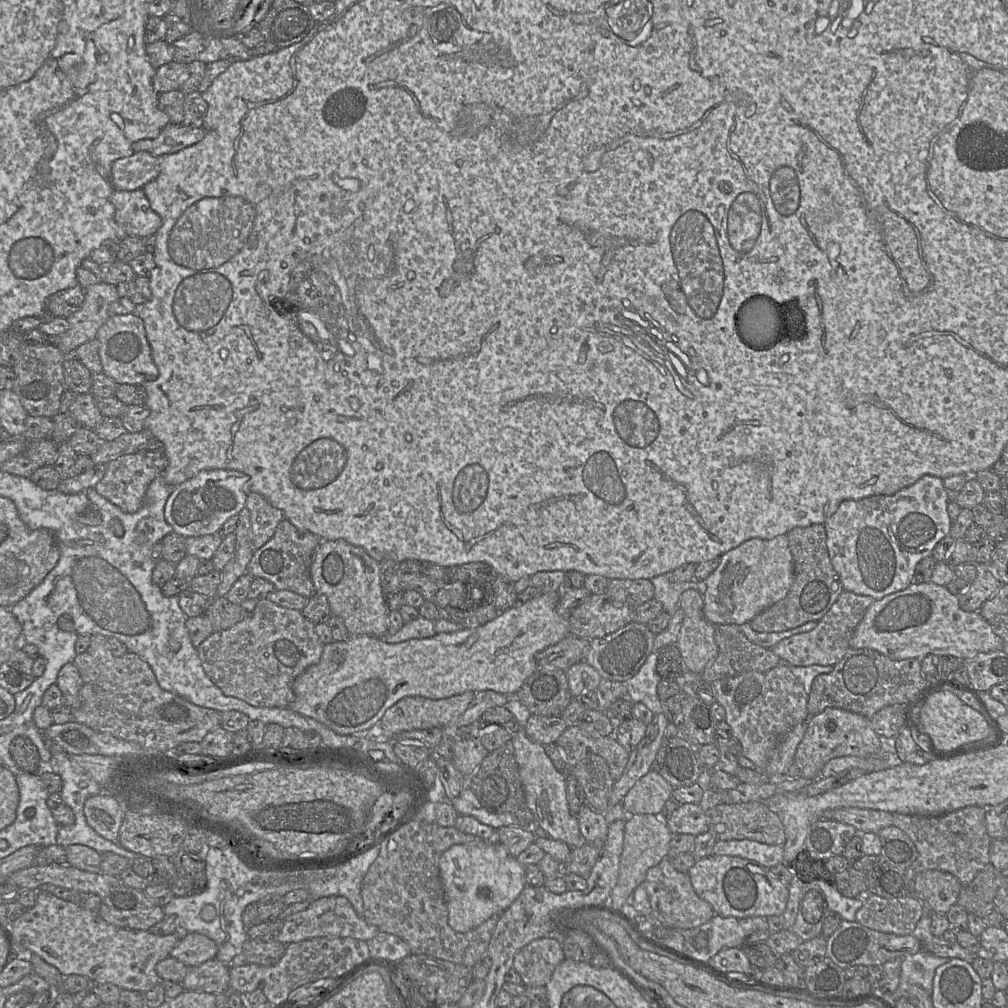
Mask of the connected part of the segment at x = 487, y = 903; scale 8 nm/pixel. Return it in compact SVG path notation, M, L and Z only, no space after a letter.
M498 842L451 846L440 857L439 874L446 896L448 923L458 932L467 932L493 915L500 915L526 886L525 866Z

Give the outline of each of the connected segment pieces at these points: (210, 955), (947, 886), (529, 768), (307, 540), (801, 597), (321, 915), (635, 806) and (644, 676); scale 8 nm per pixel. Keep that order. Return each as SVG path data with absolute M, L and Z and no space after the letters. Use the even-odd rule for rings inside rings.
M192 932L182 935L178 944L170 952L170 956L188 967L198 966L216 958L218 947L209 937Z
M926 870L917 874L914 887L933 912L946 914L957 903L962 884L948 872Z
M520 728L512 738L516 762L525 790L527 805L535 824L548 833L550 838L565 842L571 849L585 844L577 818L569 811L565 775L552 764L543 745L531 740Z
M284 518L277 526L273 537L253 553L247 573L271 582L275 590L290 590L308 599L315 593L310 578L310 567L315 549L321 541L319 536L300 531Z
M823 524L795 527L788 533L789 549L794 562L794 582L788 594L749 623L757 632L782 632L812 620L820 620L844 591L839 574L834 569L826 544Z
M328 896L318 898L312 901L307 909L288 916L277 940L284 945L316 937L351 937L370 941L379 932L376 926L369 924L363 916L358 915L346 897Z
M651 769L626 793L622 800L627 815L660 815L665 803L672 797L673 787Z
M652 651L636 675L626 681L627 697L632 703L641 702L654 714L663 712L657 685L661 680L657 672L658 652Z

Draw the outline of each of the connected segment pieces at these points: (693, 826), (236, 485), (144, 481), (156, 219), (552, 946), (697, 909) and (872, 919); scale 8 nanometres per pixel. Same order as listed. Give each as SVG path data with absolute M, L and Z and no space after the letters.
M681 804L666 819L672 834L691 834L697 836L708 831L710 819L699 804Z
M203 470L173 488L165 505L165 519L173 532L184 538L220 533L223 524L245 507L248 480L248 475L236 470Z
M135 452L110 461L94 489L122 511L135 513L142 507L147 488L159 473L141 452Z
M142 188L134 191L115 190L111 202L115 208L115 221L127 236L145 238L160 229L162 219L151 208Z
M555 935L533 940L514 956L513 967L524 986L545 986L565 955L561 939Z
M666 857L648 869L644 886L651 905L651 918L662 926L684 931L708 922L715 915L711 905L696 894L688 873L677 871L671 858Z
M867 889L867 898L862 907L856 912L856 921L875 931L896 935L910 935L922 916L922 905L913 897L883 898L870 894Z

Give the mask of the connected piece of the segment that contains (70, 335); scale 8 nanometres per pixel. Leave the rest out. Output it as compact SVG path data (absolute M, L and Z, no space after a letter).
M101 282L85 288L82 307L67 317L69 328L56 338L56 345L70 356L81 344L95 339L99 328L110 317L109 307L119 298L116 285Z

